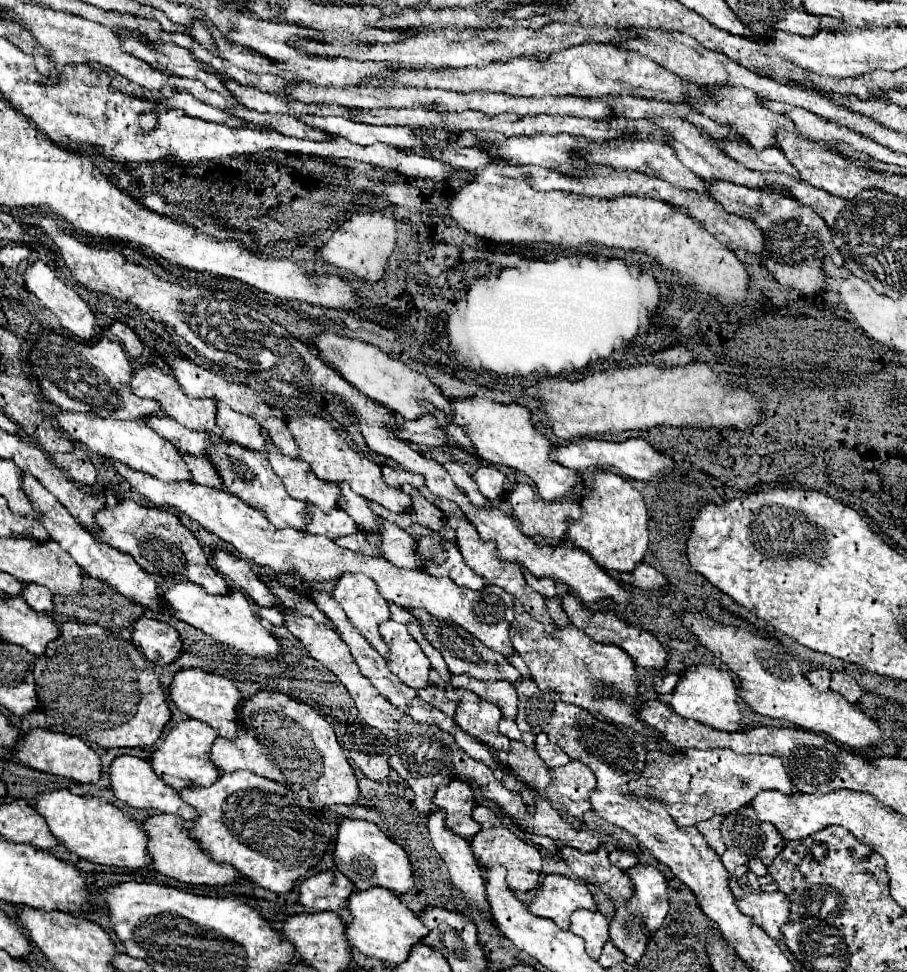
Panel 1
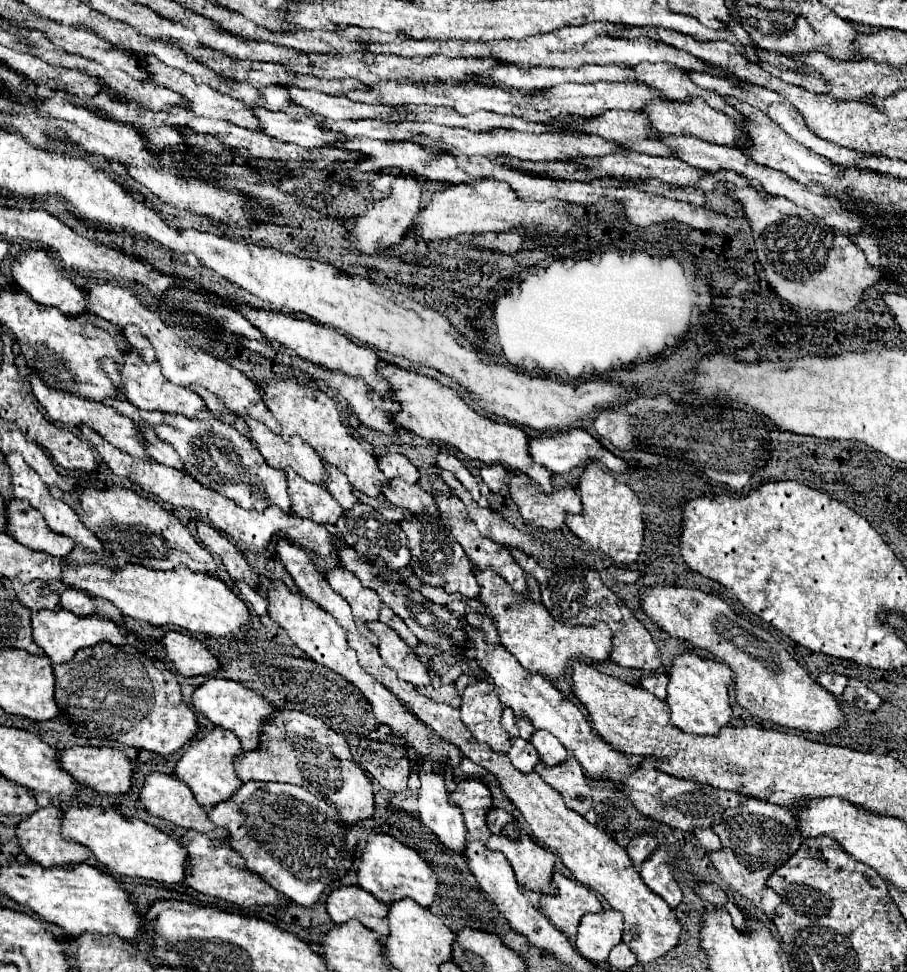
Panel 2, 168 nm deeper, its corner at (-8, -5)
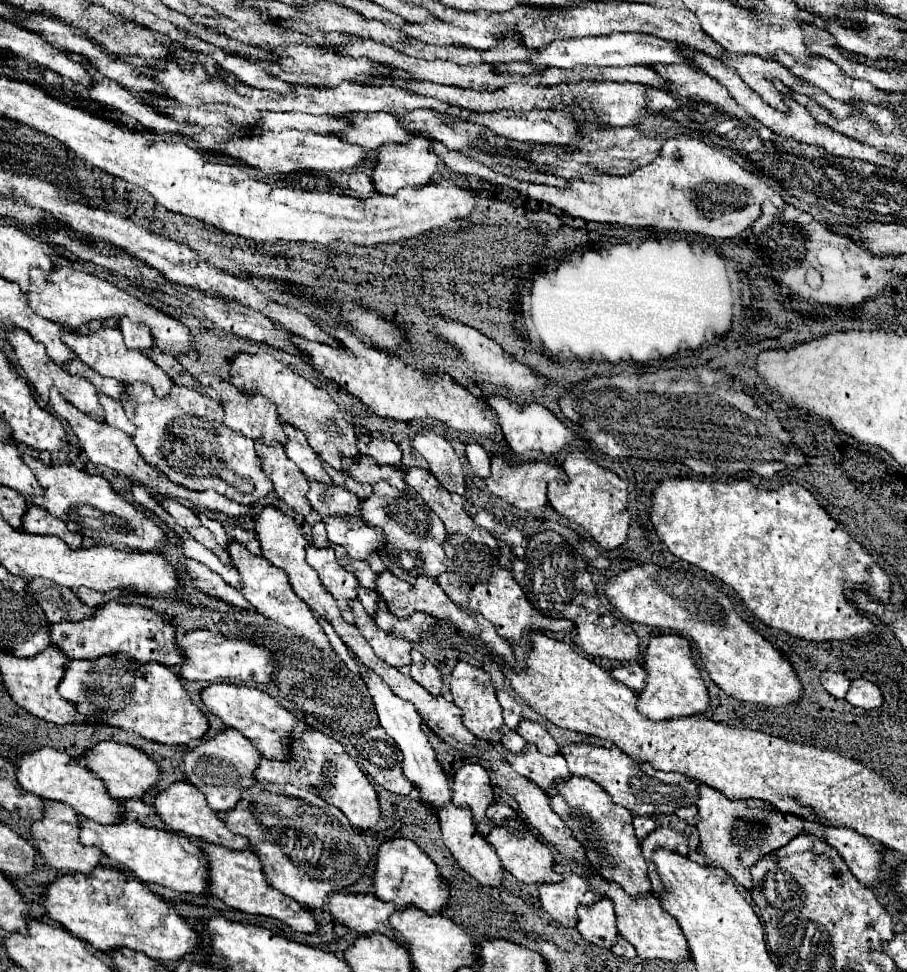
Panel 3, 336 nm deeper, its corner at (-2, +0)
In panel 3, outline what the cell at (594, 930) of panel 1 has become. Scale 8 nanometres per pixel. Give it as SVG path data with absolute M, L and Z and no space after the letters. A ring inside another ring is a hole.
M602 898L590 906L578 908L576 930L580 936L600 948L612 948L618 938L614 906L608 898Z

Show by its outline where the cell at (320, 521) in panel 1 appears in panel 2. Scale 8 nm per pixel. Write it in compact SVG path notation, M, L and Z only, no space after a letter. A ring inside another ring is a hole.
M290 467L286 469L286 477L288 477L292 513L312 519L320 525L324 525L324 523L334 525L336 519L342 517L342 513L344 513L342 507L332 499L332 495L322 485L302 479Z

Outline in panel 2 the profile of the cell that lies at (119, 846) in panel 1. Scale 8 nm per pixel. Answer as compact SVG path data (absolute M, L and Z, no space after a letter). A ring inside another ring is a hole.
M96 805L84 807L70 807L62 817L62 835L64 839L76 841L88 847L96 859L108 867L112 873L126 875L126 877L140 877L160 883L184 883L186 879L186 863L188 851L184 845L170 837L168 833L140 821L134 817L122 817L118 811L104 811Z

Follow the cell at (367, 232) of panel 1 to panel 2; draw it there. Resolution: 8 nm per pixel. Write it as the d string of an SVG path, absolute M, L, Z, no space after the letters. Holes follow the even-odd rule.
M406 175L406 177L396 177L394 183L392 183L392 191L388 197L384 199L378 199L368 211L366 215L360 215L356 217L356 227L354 231L350 231L350 245L360 249L364 255L378 255L380 251L388 249L388 247L394 247L398 245L404 235L410 231L410 227L414 225L414 219L420 211L420 195L422 195L422 189L418 185L418 179L412 177L412 175Z

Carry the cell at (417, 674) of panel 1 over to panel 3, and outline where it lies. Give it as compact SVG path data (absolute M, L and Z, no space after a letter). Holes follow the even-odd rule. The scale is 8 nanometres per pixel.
M360 600L350 602L350 606L352 606L354 618L356 618L356 628L368 640L368 644L372 646L372 650L376 652L378 658L382 658L388 666L394 666L394 668L402 668L402 666L412 664L412 660L410 660L412 644L410 642L404 642L402 638L392 638L382 628L378 628L374 618L368 616L366 610L362 608Z

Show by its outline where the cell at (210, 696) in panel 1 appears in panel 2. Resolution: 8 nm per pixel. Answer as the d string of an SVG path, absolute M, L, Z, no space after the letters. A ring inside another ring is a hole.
M206 679L204 685L200 685L194 695L192 695L192 703L196 707L198 713L202 713L204 717L208 717L214 725L222 727L222 729L228 729L232 731L244 751L250 751L250 749L258 749L260 747L260 733L262 733L262 725L274 715L274 705L270 705L262 695L254 693L252 689L236 683L236 681L228 681L228 679Z

